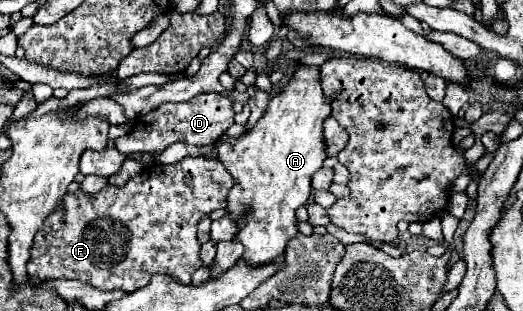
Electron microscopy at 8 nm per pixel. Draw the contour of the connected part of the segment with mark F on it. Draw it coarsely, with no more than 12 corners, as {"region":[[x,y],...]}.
{"region":[[219,158],[73,192],[27,272],[133,292],[189,284],[197,224],[235,184]]}

